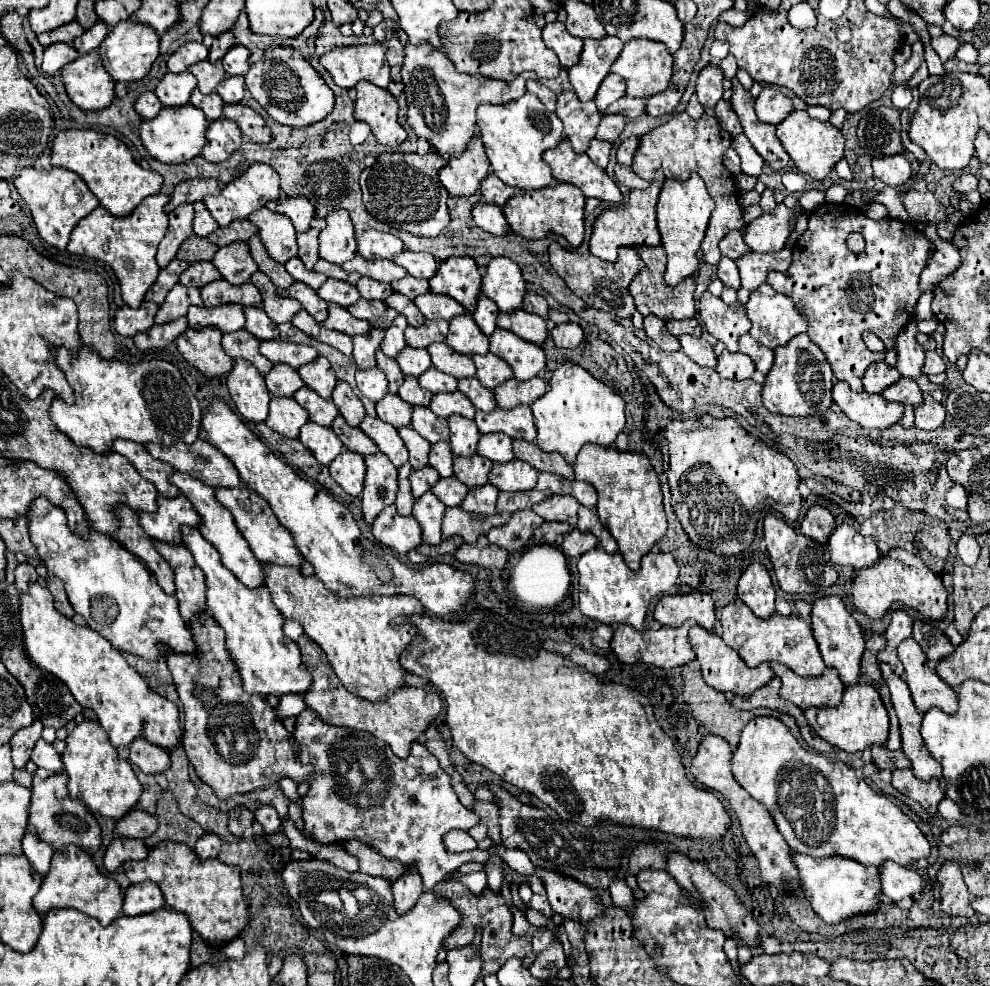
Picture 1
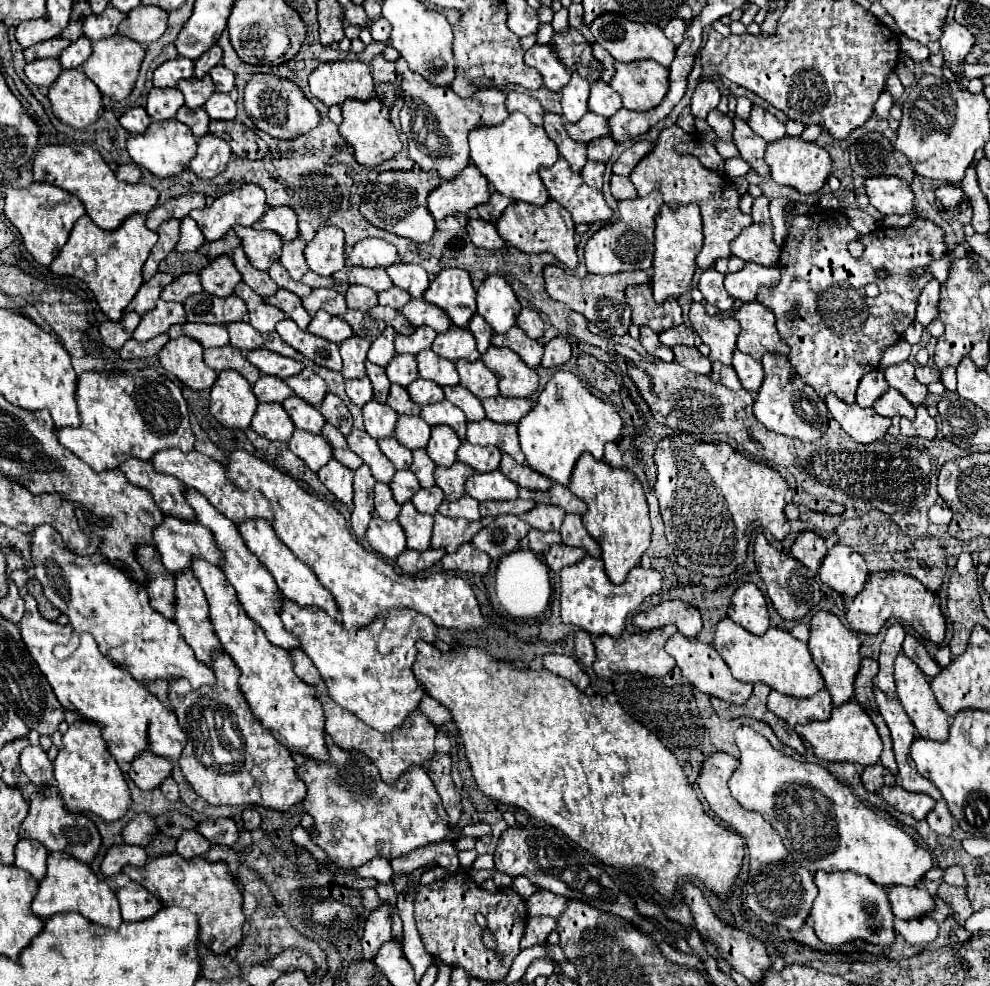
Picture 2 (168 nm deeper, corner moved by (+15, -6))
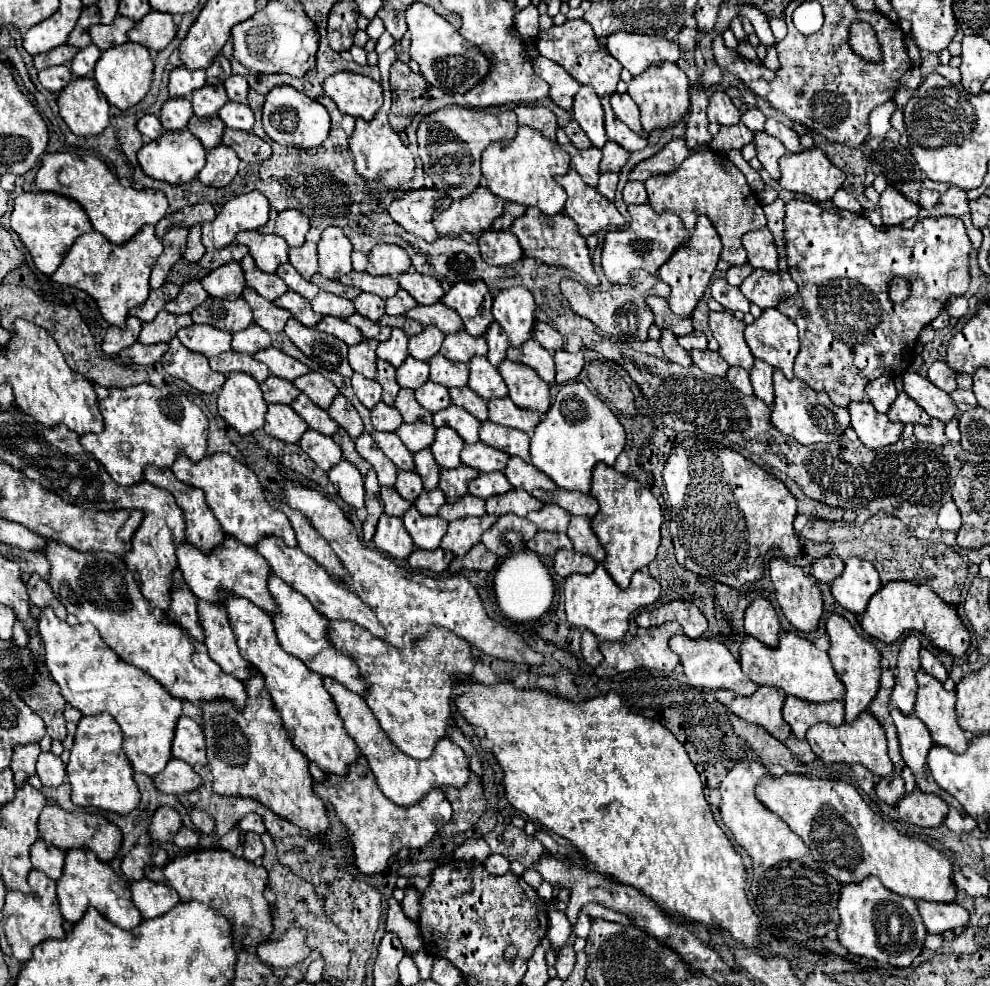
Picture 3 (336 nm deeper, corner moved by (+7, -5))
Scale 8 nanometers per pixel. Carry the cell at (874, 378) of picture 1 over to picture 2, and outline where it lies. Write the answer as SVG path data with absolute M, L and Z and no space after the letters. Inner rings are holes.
M880 370L868 372L856 390L856 404L862 408L870 408L876 398L880 398L888 390L888 382Z

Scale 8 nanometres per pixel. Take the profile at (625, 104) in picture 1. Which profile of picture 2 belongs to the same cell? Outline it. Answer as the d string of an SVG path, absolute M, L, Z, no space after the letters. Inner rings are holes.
M586 112L584 118L580 118L580 122L566 124L566 130L568 130L570 138L574 138L578 142L590 142L596 138L608 136L608 118Z

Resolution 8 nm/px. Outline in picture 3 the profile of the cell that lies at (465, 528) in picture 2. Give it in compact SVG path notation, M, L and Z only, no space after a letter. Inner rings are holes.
M496 515L456 519L448 525L448 533L442 539L442 549L452 551L456 557L464 557L482 537L482 533L496 521Z

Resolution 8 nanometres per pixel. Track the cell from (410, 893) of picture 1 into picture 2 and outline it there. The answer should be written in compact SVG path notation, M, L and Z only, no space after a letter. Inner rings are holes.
M382 902L376 910L370 912L366 918L364 926L364 936L362 936L362 950L364 958L372 960L380 944L392 938L392 906Z

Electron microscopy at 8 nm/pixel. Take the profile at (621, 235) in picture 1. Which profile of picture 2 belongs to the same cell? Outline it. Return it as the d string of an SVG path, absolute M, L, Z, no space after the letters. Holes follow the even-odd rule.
M654 190L646 198L618 200L620 216L616 222L602 226L584 246L584 262L592 274L616 274L624 270L650 270L654 254L654 218L664 200Z

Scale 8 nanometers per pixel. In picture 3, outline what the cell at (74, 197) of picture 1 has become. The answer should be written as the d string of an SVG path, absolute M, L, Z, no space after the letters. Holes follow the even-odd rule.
M40 191L22 193L20 197L16 197L10 227L14 233L18 233L22 245L30 251L36 269L48 277L58 269L62 257L70 251L72 243L80 235L92 231L90 219L84 215L84 209L80 209L76 201L68 201L68 197L56 193L40 193Z

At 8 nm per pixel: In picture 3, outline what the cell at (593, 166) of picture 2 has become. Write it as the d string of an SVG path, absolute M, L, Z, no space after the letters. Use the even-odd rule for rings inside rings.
M602 173L602 175L600 175L600 183L598 183L596 189L598 189L608 201L614 201L616 185L618 185L618 175L616 175L616 173Z

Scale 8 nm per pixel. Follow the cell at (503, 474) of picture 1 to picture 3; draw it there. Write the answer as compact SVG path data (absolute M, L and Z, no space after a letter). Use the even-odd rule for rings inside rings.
M480 473L470 485L468 485L468 493L488 499L494 495L504 495L512 491L512 485L508 483L508 479L504 477L504 473Z

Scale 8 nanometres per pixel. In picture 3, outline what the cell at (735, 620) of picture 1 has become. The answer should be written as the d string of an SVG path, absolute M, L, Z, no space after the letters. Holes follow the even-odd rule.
M780 633L780 645L770 649L762 645L754 637L746 637L740 649L740 665L742 671L756 685L770 685L782 689L786 695L794 695L812 703L828 703L836 699L844 699L844 685L838 681L838 675L832 669L830 657L826 651L816 649L808 639L796 633Z

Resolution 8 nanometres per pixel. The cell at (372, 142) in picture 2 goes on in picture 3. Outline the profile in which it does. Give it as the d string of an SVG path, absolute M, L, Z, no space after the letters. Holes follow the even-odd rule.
M394 48L378 55L381 85L384 89L382 109L376 113L376 117L372 121L356 119L356 129L350 137L350 151L354 153L354 169L372 185L372 187L368 187L368 193L374 197L384 197L388 191L402 189L402 183L408 183L414 177L414 157L412 157L410 149L402 145L398 133L394 133L388 123L388 112L392 104L389 71L392 63L397 60L396 55Z

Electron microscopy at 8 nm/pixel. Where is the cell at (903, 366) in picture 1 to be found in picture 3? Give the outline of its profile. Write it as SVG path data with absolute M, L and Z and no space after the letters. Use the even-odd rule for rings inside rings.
M908 369L902 377L904 381L904 389L906 393L930 415L936 417L944 423L952 421L958 415L958 407L952 401L952 397L948 393L944 393L942 389L938 389L936 385L932 385L926 377L918 375L914 369Z

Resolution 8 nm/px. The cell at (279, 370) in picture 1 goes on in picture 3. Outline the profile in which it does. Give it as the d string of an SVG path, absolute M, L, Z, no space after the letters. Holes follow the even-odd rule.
M268 377L264 383L260 383L260 389L264 393L264 399L268 403L284 403L284 405L290 405L298 395L300 395L300 389L294 387L294 383L290 381L284 381L280 377Z

